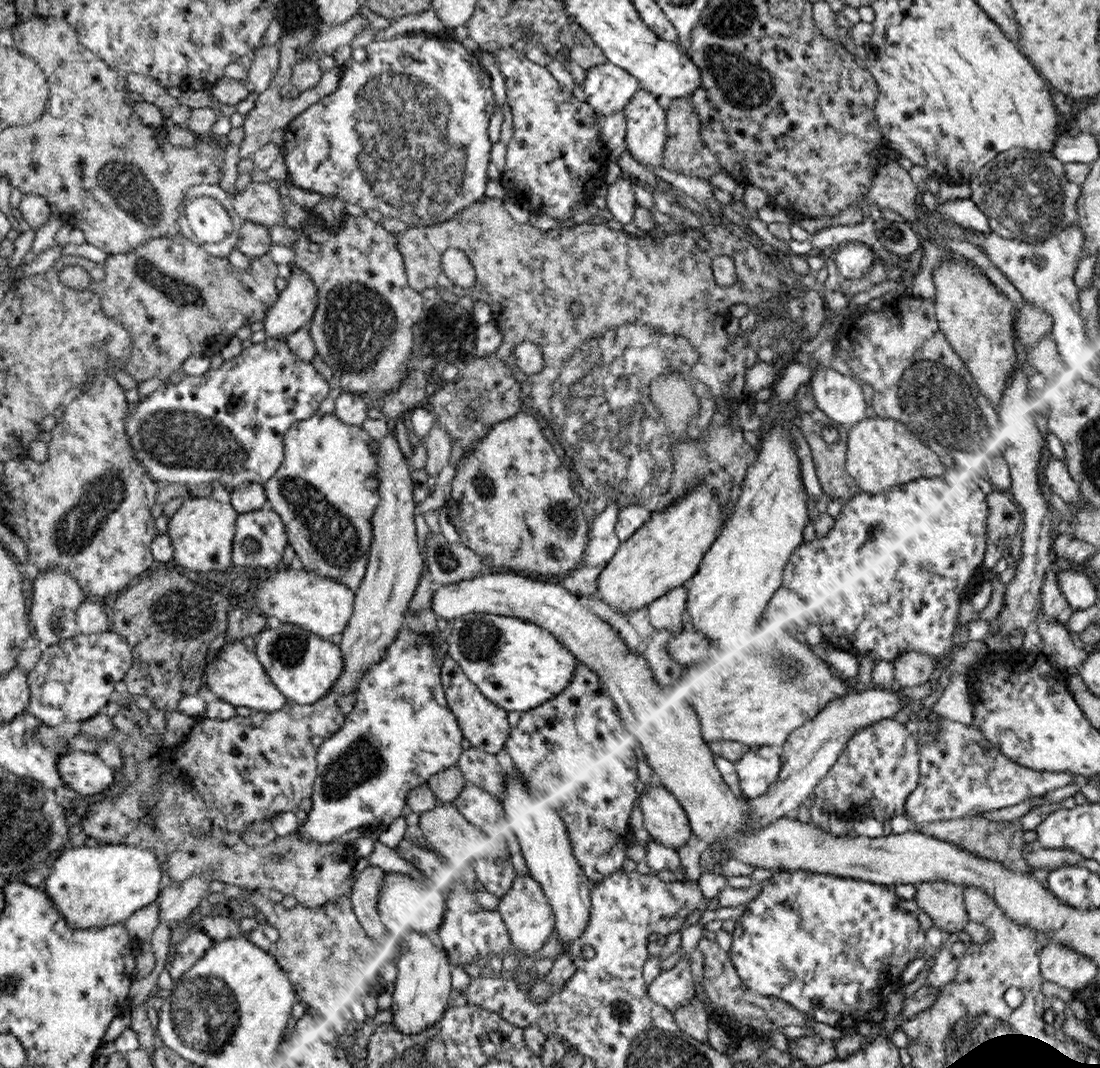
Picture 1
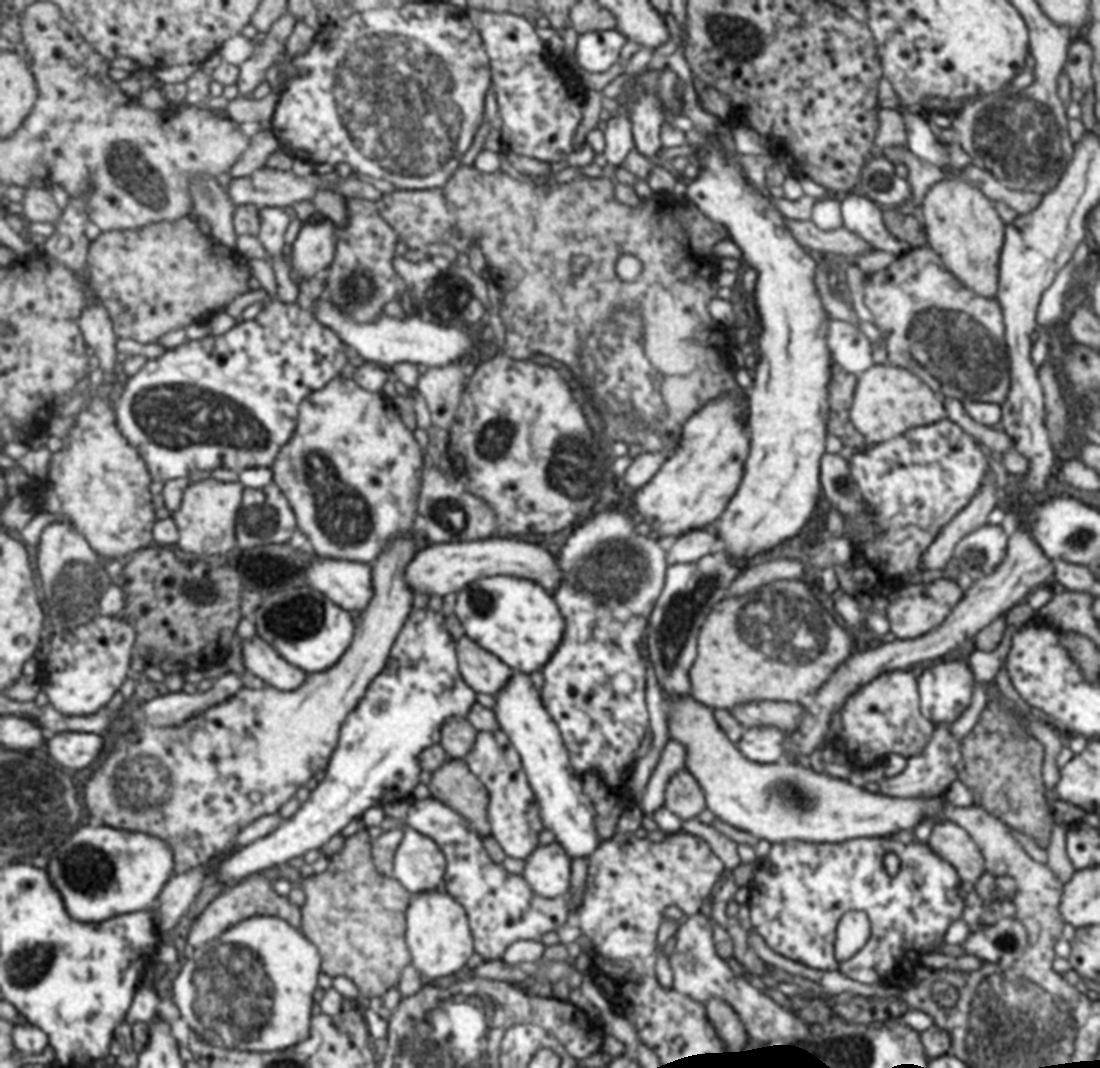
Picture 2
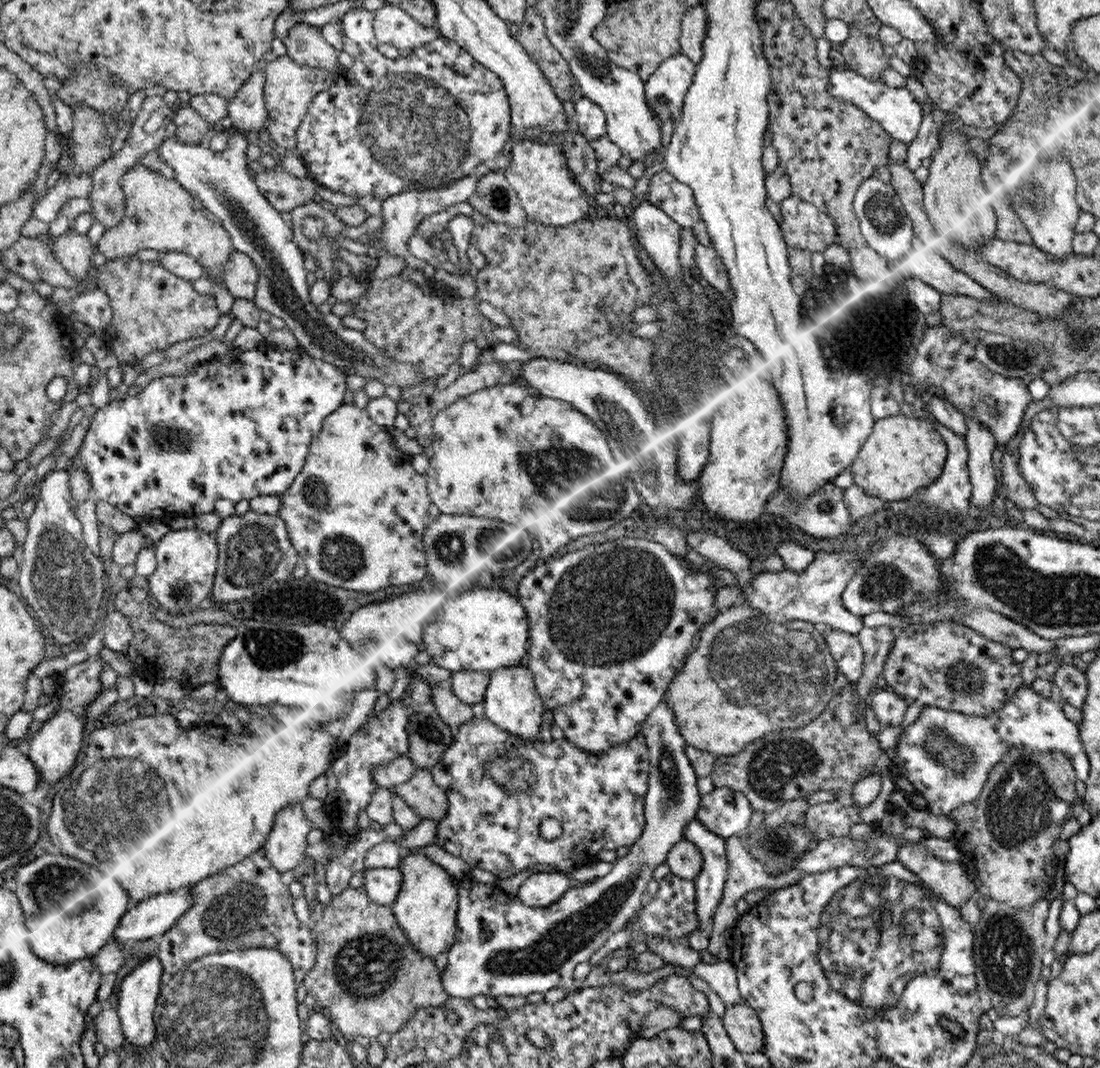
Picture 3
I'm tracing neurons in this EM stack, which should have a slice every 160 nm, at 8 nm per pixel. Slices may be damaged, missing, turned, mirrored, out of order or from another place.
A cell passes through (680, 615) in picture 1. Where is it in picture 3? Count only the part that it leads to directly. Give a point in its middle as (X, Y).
(709, 546)

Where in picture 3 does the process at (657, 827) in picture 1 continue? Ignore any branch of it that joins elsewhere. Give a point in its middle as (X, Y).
(685, 860)

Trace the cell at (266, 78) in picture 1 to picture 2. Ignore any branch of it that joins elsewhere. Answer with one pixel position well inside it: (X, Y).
(275, 3)

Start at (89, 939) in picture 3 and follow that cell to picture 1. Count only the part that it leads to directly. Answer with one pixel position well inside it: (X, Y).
(101, 884)

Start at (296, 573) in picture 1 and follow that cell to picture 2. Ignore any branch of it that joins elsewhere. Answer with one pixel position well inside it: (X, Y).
(348, 584)

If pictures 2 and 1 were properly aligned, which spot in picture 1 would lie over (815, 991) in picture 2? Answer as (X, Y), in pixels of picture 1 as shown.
(797, 1033)

